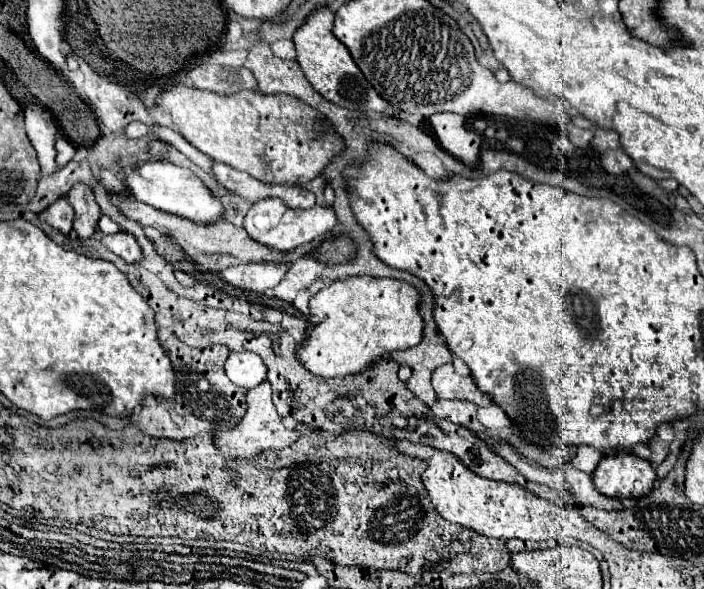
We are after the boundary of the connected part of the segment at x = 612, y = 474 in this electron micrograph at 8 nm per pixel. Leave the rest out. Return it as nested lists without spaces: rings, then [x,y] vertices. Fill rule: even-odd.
[[[628,452],[604,456],[594,470],[594,486],[608,498],[640,498],[652,492],[656,470],[648,460]]]

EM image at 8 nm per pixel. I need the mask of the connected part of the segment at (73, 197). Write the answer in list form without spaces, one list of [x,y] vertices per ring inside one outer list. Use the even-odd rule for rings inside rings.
[[[76,184],[70,190],[68,200],[74,206],[74,230],[76,230],[78,238],[80,240],[92,238],[94,232],[98,230],[98,220],[102,216],[100,206],[96,204],[92,190],[88,186]]]

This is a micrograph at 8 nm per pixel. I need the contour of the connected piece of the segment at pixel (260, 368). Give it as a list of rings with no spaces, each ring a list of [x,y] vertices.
[[[232,352],[226,360],[228,378],[244,390],[252,390],[262,384],[266,380],[266,372],[266,364],[254,352]]]

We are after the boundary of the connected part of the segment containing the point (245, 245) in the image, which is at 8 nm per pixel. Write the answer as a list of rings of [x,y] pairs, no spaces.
[[[110,194],[112,204],[130,220],[142,224],[142,226],[154,226],[158,232],[166,234],[170,240],[178,242],[178,246],[198,264],[202,264],[204,270],[216,272],[218,268],[228,268],[228,266],[238,266],[238,264],[248,264],[248,262],[290,262],[286,258],[284,252],[278,252],[274,248],[262,246],[256,240],[252,240],[248,236],[248,232],[244,228],[236,228],[226,220],[218,220],[218,222],[210,222],[210,224],[200,224],[200,222],[192,222],[188,218],[170,214],[170,212],[162,212],[156,210],[154,206],[148,206],[144,202],[134,200],[132,196],[120,198],[118,194]]]

